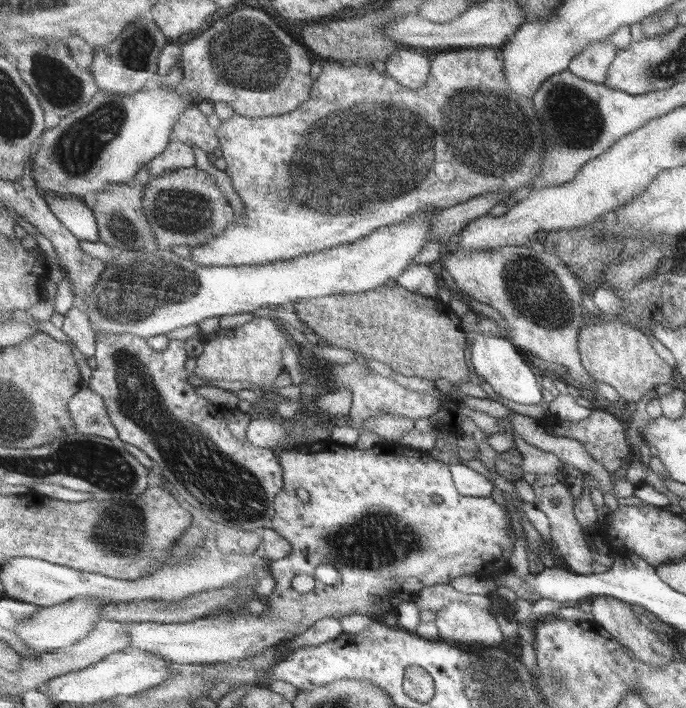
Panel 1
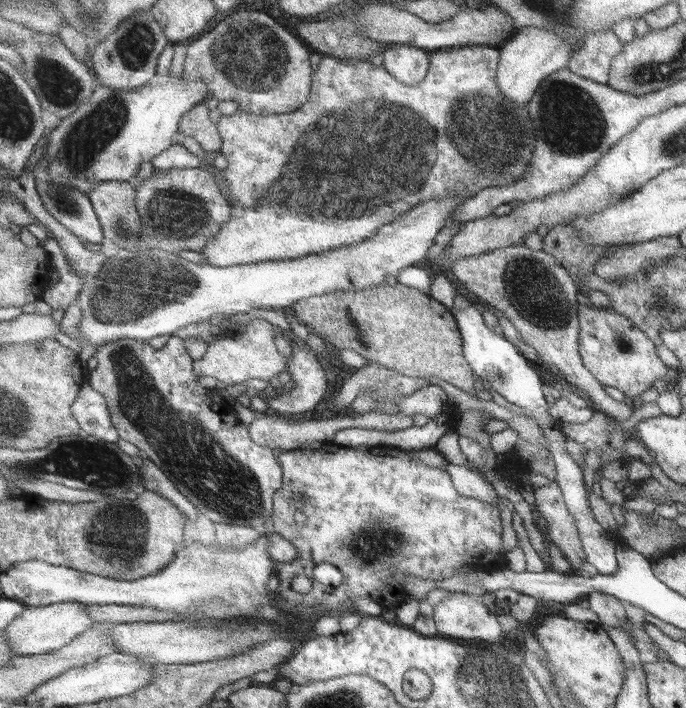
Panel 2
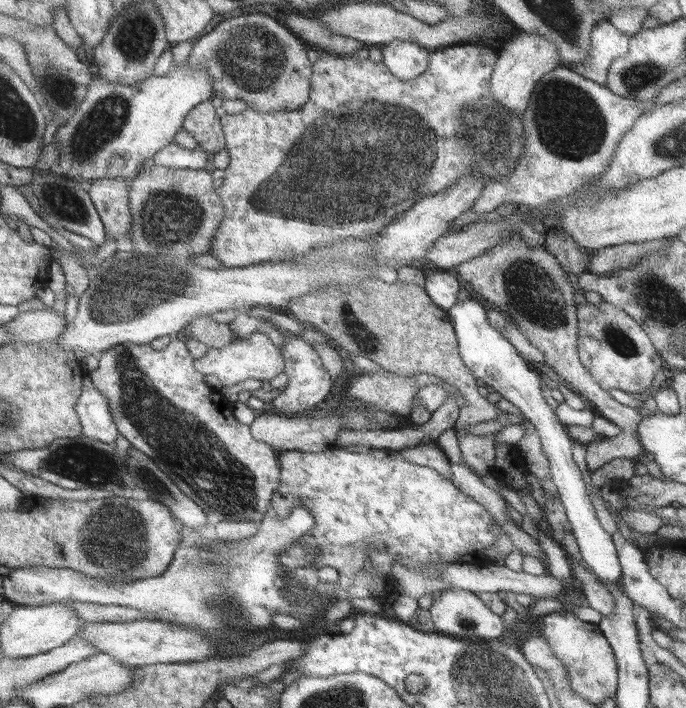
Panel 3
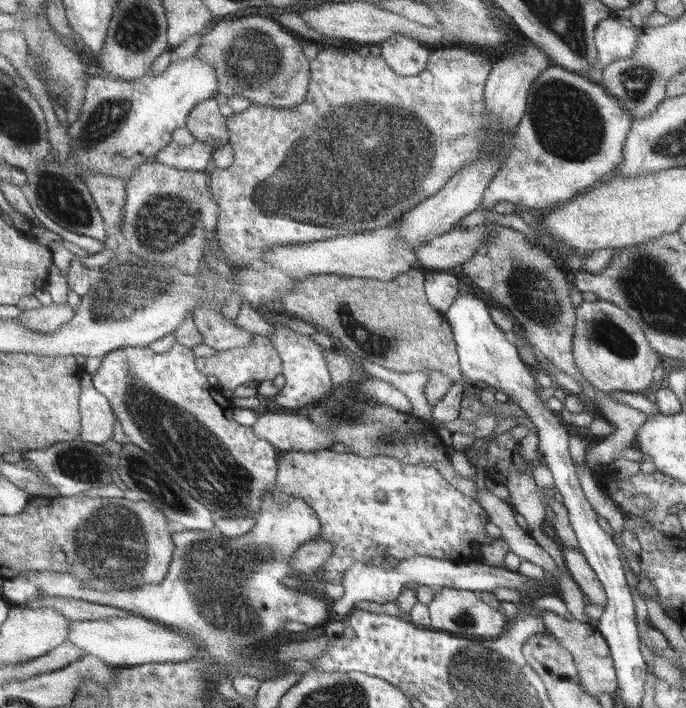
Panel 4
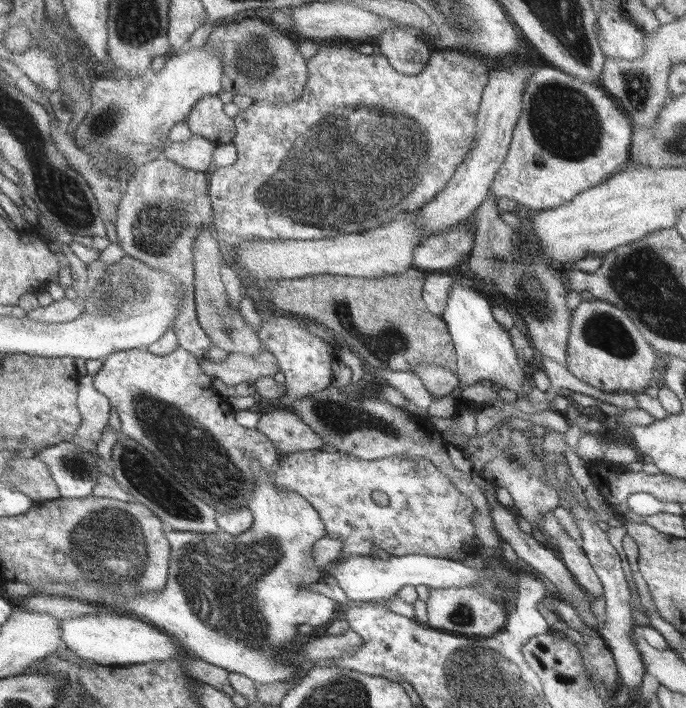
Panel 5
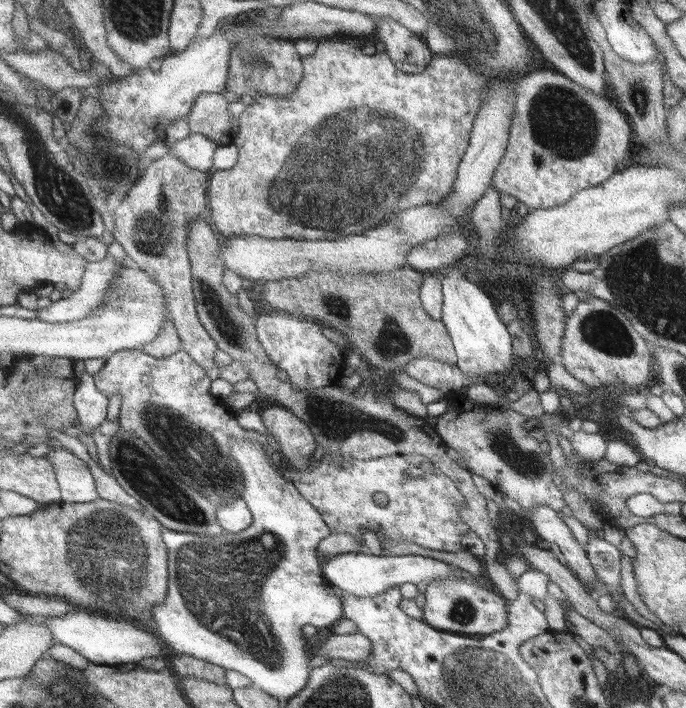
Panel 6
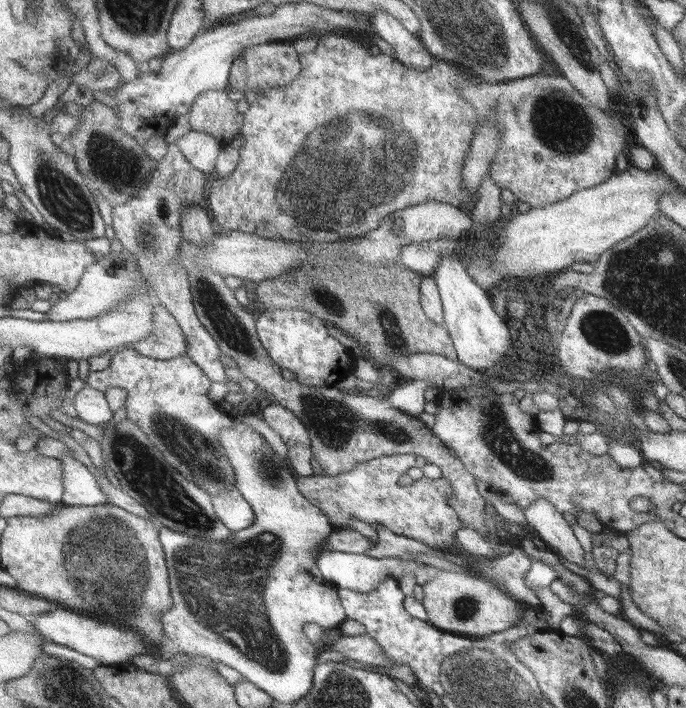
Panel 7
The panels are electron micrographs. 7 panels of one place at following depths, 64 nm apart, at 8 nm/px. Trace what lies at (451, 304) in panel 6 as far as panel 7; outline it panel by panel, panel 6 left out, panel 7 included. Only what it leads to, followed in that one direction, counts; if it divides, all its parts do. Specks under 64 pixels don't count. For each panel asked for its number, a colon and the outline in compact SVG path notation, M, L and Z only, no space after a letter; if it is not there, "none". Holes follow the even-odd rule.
7: M445 254L433 278L437 280L437 286L443 296L445 322L447 322L445 328L451 332L455 340L459 360L477 372L485 372L485 368L491 368L493 364L497 364L505 356L505 352L513 348L507 318L501 318L495 312L495 306L491 300L493 296L489 294L489 290L485 290L479 282L475 282L467 266L457 256Z

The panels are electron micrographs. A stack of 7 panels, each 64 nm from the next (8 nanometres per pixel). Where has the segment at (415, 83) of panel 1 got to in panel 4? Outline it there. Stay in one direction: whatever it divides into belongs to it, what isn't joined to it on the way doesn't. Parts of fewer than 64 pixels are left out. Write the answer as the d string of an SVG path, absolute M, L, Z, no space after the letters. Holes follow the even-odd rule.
M401 32L381 42L379 46L381 46L381 54L387 58L387 64L393 68L393 72L407 78L425 74L425 68L429 66L431 54L435 50L415 40L413 36L407 36Z

